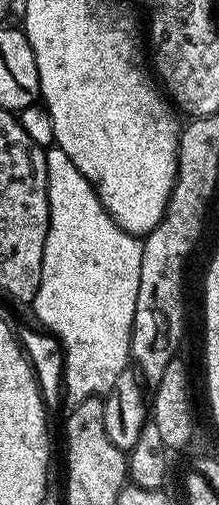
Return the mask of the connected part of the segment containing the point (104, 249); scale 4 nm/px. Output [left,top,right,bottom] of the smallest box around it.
[32,150,142,366]

